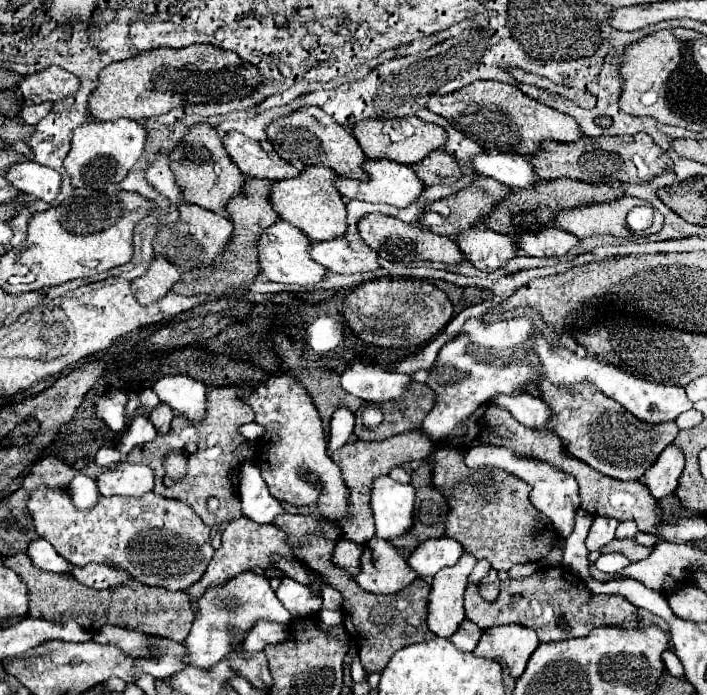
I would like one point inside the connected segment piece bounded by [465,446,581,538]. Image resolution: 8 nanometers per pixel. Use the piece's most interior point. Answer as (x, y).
(555, 493)

